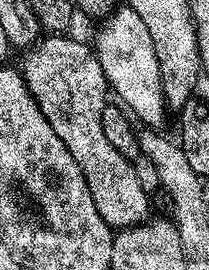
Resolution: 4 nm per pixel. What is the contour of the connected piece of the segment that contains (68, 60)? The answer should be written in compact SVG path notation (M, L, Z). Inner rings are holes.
M49 34L38 40L22 55L25 57L19 63L19 71L39 110L43 110L43 118L51 122L51 130L59 134L63 146L71 150L71 158L75 158L79 170L83 170L83 178L87 182L87 190L91 190L91 199L95 201L95 210L99 210L99 218L103 218L103 222L114 230L130 228L150 215L151 196L143 190L143 186L139 186L139 177L133 169L134 161L123 158L123 154L119 154L119 150L115 150L115 146L111 146L111 142L107 142L107 137L103 134L101 115L107 102L107 85L103 66L99 66L96 52L86 41L84 44L81 40L72 40L70 36Z

